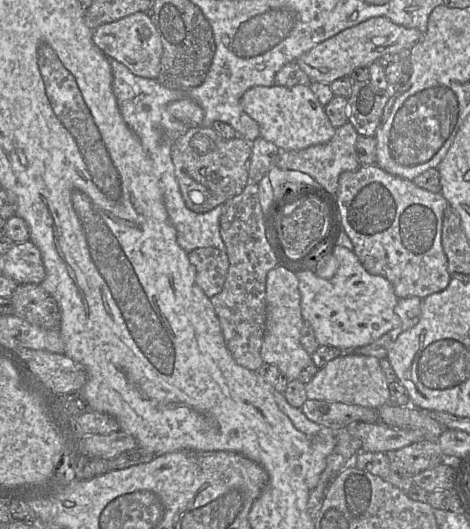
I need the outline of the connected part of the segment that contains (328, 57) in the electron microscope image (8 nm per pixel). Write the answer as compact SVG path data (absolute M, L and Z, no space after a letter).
M384 16L371 17L317 44L299 56L296 62L311 82L330 85L336 79L350 76L357 68L368 67L384 54L408 54L421 37L422 33L416 28L398 25Z

